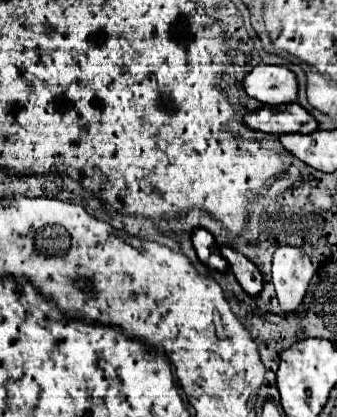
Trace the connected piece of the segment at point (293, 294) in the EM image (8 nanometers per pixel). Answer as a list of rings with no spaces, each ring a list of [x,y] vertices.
[[[279,246],[275,250],[273,284],[283,312],[293,312],[301,304],[313,274],[313,264],[301,248]]]

